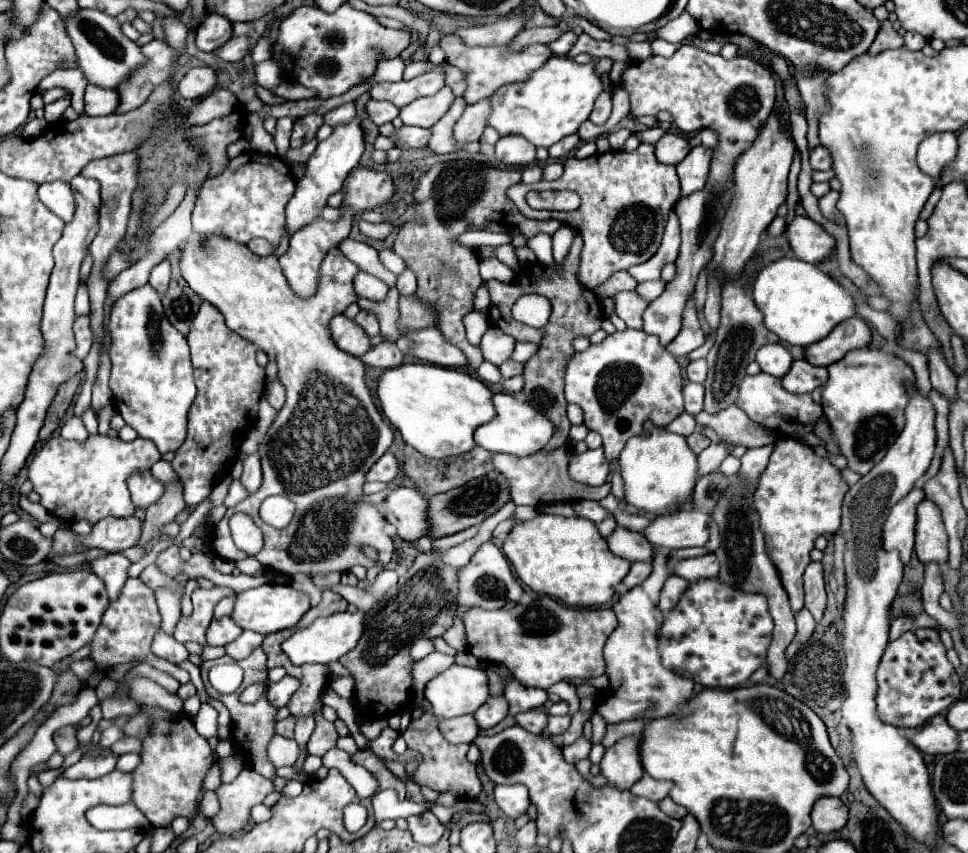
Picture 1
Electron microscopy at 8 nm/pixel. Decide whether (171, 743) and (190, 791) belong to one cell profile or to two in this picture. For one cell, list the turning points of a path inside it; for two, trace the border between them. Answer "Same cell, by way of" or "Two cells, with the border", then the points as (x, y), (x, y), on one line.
Same cell, by way of (191, 790)

